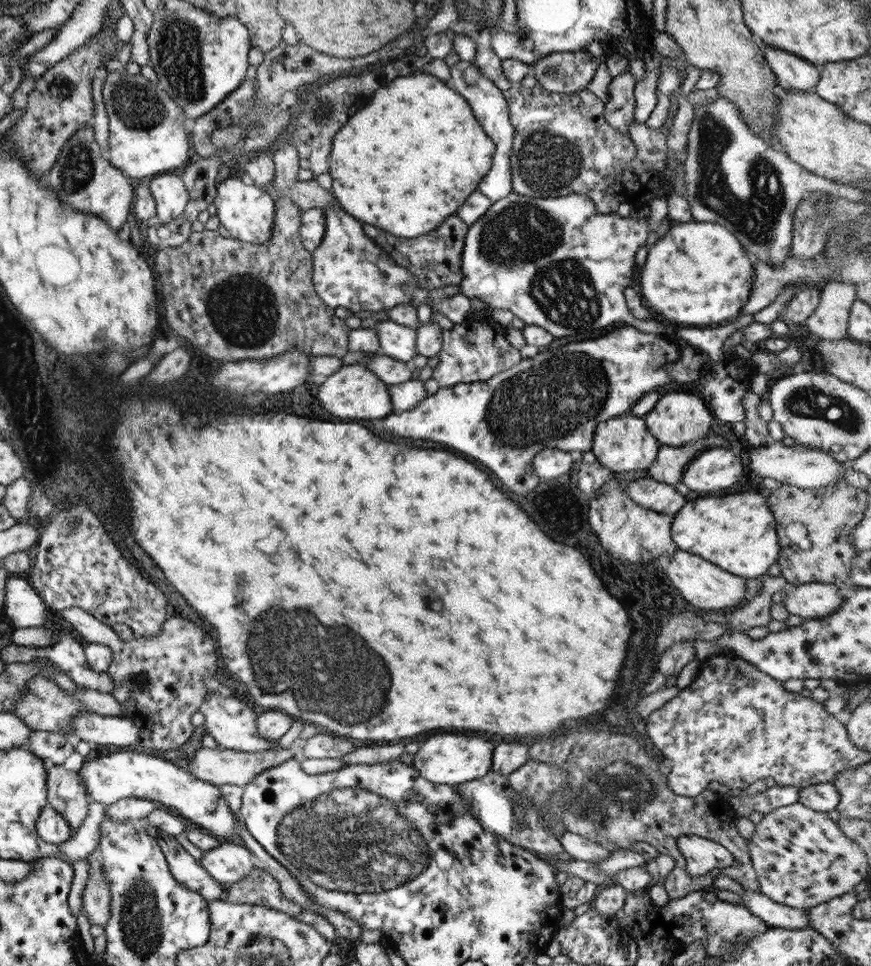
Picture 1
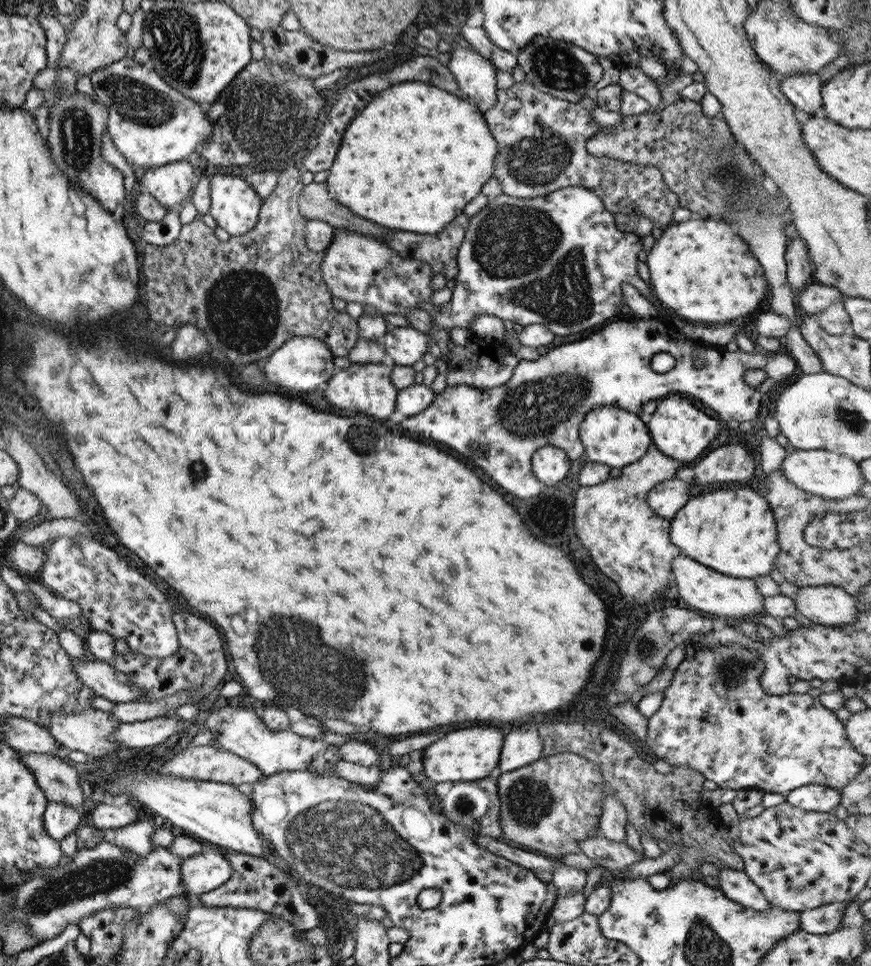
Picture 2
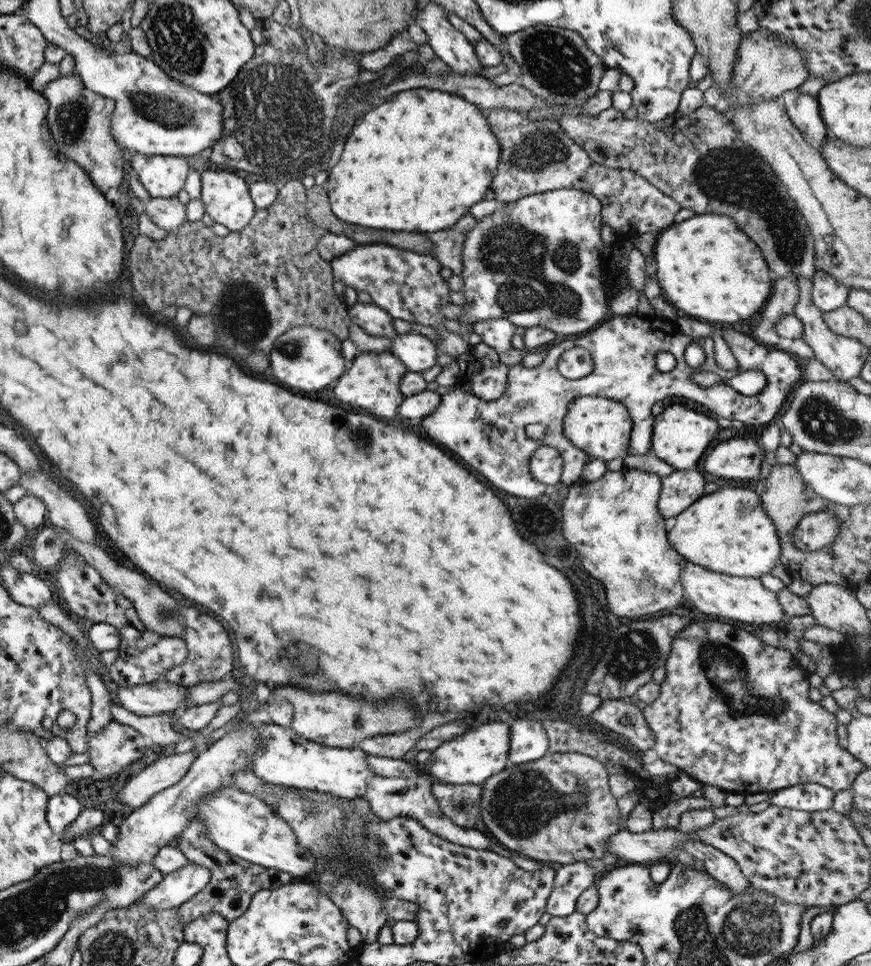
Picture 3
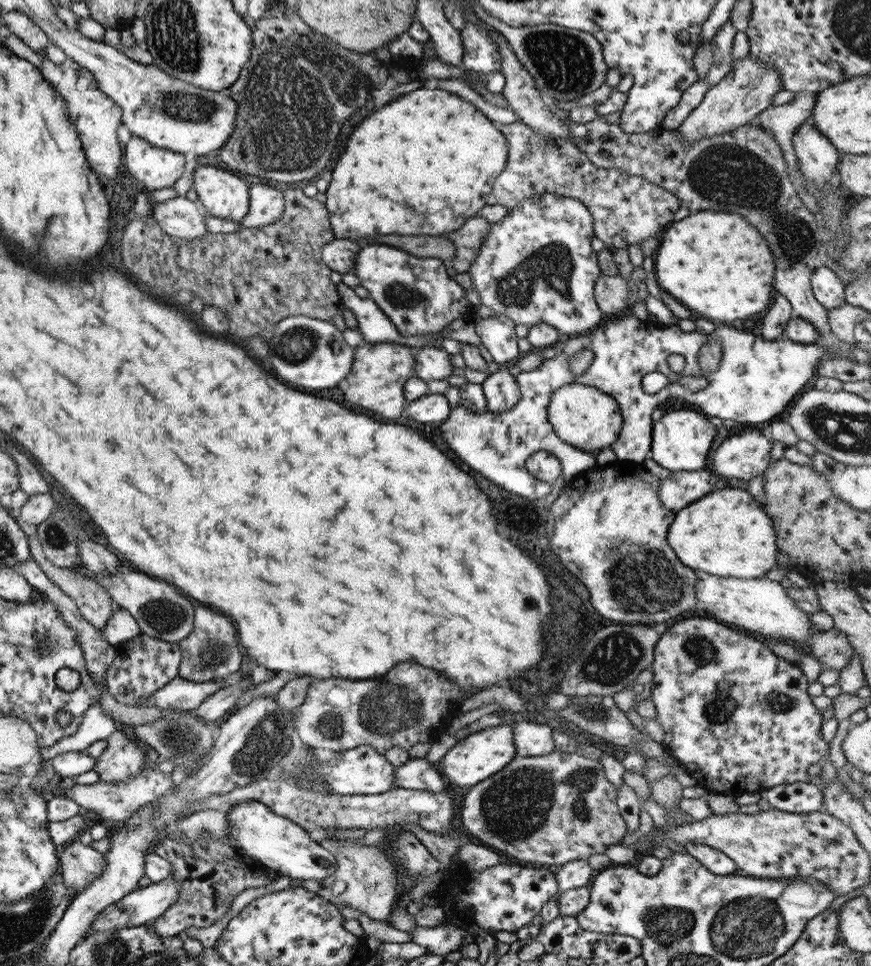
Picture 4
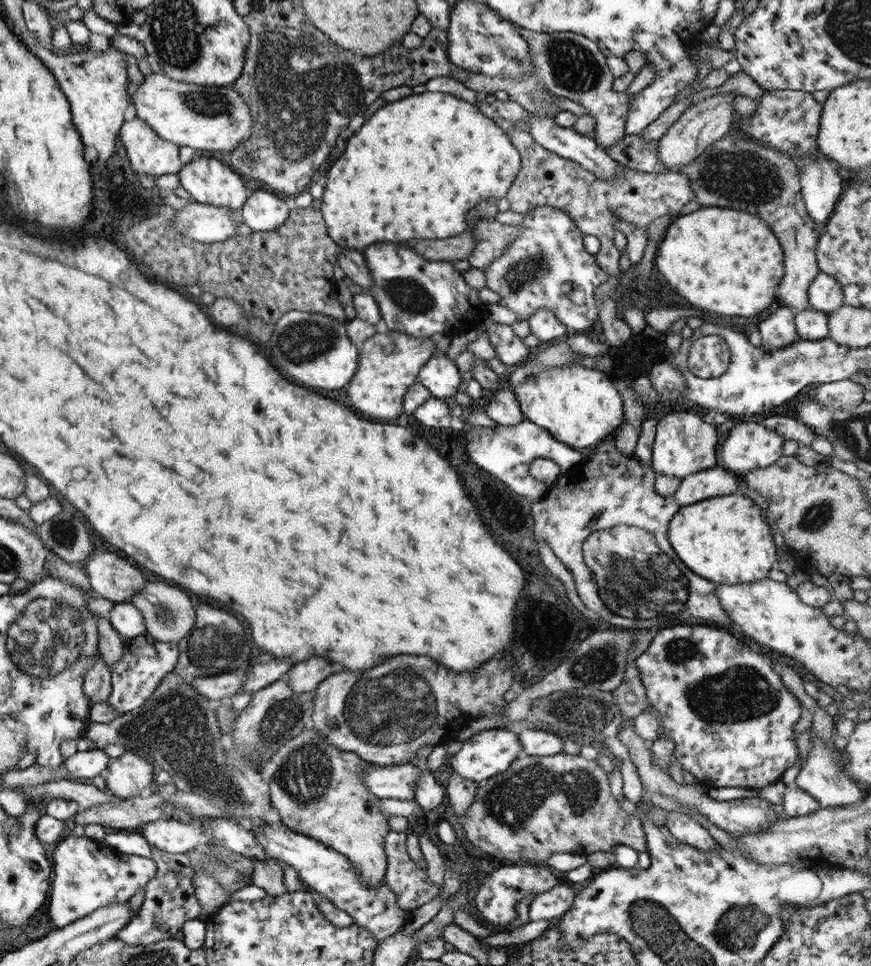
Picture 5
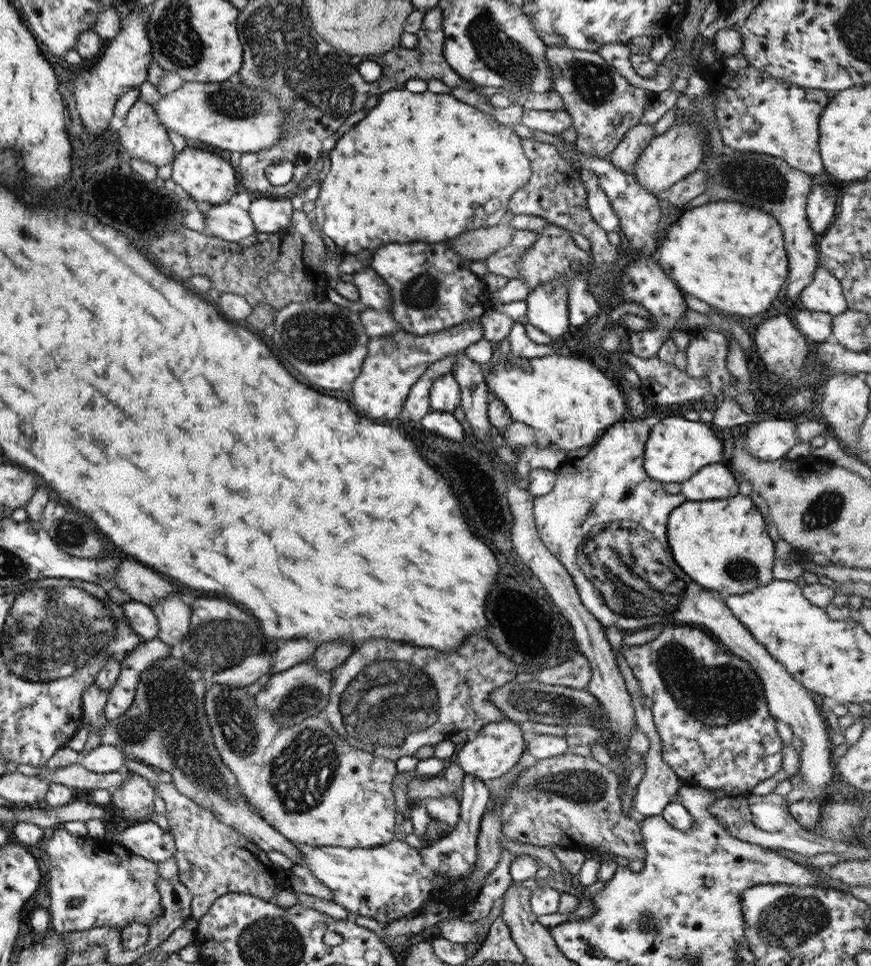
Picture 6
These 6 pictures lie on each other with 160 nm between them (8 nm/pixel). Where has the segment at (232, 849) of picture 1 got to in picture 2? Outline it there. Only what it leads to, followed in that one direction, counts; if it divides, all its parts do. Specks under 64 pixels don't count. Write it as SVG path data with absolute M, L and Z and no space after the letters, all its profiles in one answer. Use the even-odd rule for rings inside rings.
M207 847L203 852L184 858L180 864L182 896L202 895L221 886L228 878L232 866L218 848Z

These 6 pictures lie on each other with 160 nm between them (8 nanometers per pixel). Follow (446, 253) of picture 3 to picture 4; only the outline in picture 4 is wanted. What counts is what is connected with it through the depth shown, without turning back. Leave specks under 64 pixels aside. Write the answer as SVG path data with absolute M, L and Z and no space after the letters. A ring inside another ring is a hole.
M476 216L467 218L467 222L461 228L445 235L456 248L454 257L450 262L457 273L466 272L473 264L489 231L490 223Z

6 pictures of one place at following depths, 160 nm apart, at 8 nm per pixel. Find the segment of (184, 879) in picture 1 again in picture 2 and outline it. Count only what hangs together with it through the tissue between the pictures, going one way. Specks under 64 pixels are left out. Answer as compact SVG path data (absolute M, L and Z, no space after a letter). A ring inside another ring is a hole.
M107 842L91 849L79 849L68 864L17 885L12 905L7 905L2 914L6 920L22 922L30 936L40 944L55 938L67 924L78 926L82 918L100 910L144 909L171 896L181 895L180 864L183 858L171 855L167 847L150 845L151 851L140 859L128 857Z

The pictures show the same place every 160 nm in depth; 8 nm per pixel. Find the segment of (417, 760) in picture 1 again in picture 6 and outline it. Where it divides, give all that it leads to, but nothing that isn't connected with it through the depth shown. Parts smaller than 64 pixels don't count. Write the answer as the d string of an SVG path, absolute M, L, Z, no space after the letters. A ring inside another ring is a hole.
M513 721L490 722L474 732L456 754L452 761L458 764L464 774L470 774L480 781L494 779L504 775L519 760L525 750L521 737L522 730Z

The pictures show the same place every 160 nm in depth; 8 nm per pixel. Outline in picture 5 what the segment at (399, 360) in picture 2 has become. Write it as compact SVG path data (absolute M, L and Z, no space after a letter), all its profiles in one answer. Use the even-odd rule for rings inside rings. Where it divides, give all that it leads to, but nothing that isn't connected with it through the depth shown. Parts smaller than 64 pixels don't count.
M438 353L420 366L416 380L427 388L430 396L445 401L455 396L460 377L454 362L445 358L443 353Z

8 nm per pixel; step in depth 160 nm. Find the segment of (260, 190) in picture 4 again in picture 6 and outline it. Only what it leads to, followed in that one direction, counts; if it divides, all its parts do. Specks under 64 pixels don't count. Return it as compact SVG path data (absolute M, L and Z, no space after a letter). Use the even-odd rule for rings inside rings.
M262 197L250 202L247 214L256 232L268 235L283 233L292 216L289 197Z

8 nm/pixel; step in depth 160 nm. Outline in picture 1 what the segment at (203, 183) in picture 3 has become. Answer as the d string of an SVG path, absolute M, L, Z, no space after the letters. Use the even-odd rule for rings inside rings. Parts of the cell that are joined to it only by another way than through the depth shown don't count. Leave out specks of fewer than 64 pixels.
M229 177L217 184L212 202L219 223L227 230L229 237L256 245L264 243L270 237L275 209L272 198L265 190L244 184L239 177Z

